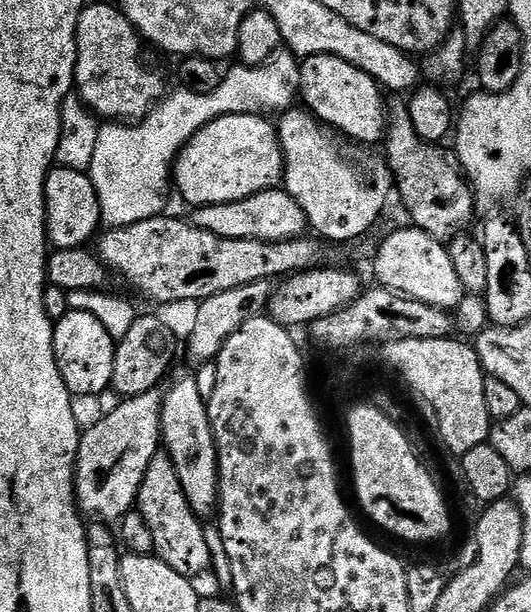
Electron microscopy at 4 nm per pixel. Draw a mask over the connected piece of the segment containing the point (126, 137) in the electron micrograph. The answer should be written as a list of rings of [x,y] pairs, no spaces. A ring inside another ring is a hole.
[[[279,48],[271,55],[271,59],[267,59],[261,65],[242,65],[240,63],[234,64],[233,70],[226,72],[221,78],[219,87],[215,87],[215,91],[207,91],[206,93],[196,93],[190,89],[183,89],[180,87],[174,88],[173,93],[170,92],[164,99],[158,100],[151,112],[142,117],[136,123],[105,123],[98,128],[97,138],[95,139],[95,155],[91,158],[91,167],[87,170],[91,183],[95,187],[95,195],[99,199],[99,207],[101,208],[101,224],[109,229],[118,229],[119,227],[131,227],[131,223],[139,223],[146,221],[152,217],[160,217],[166,212],[165,209],[165,188],[170,188],[171,185],[171,166],[177,159],[177,154],[180,153],[184,145],[186,145],[196,133],[203,127],[207,127],[207,123],[211,123],[220,117],[226,117],[228,113],[256,113],[258,115],[280,115],[286,109],[292,109],[298,104],[301,96],[301,61],[287,48]]]

